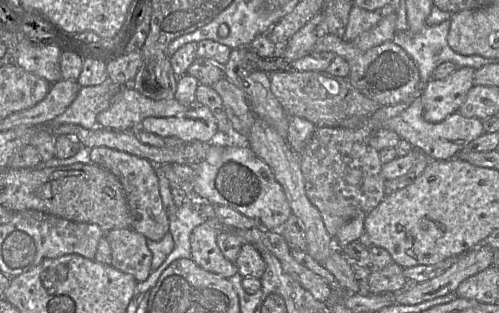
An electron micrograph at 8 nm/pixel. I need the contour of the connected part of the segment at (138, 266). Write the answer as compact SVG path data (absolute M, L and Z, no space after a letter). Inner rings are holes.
M132 228L111 230L106 237L111 246L111 265L132 275L137 282L147 280L152 273L152 253L147 238Z

